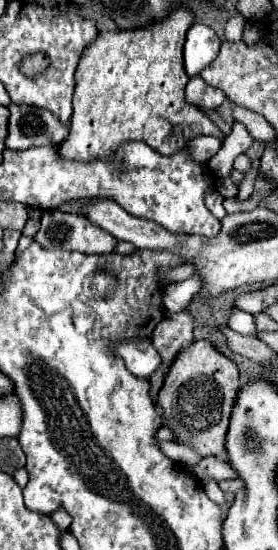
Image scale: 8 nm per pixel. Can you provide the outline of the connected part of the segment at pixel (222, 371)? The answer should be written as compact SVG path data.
M207 340L193 342L181 350L159 390L157 408L167 420L175 442L183 442L193 448L201 458L221 456L225 452L225 434L229 426L229 414L239 392L239 370L237 366L217 352Z

